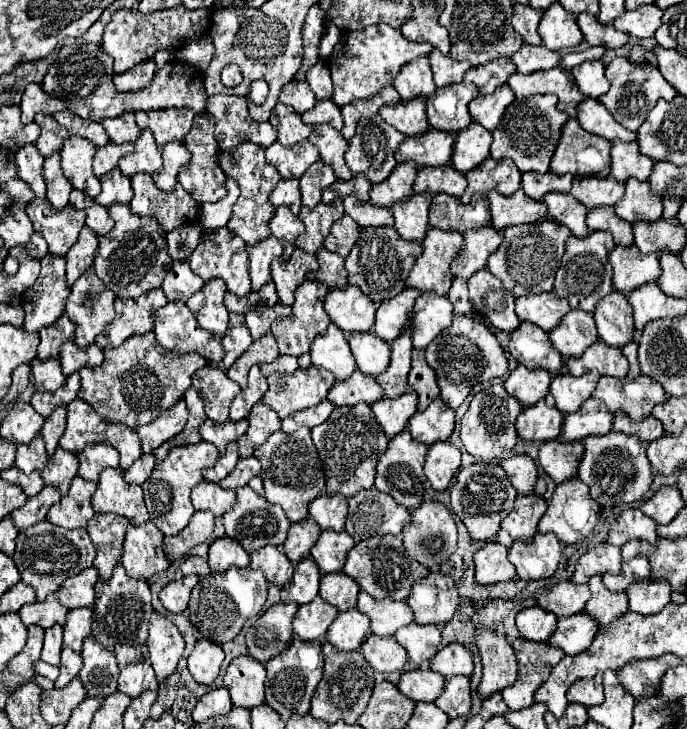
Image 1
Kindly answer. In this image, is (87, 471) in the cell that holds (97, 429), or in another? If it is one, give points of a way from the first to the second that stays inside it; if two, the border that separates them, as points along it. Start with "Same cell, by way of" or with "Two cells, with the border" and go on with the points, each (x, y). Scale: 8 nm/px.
Two cells, with the border (78, 455), (85, 449), (86, 445), (106, 442), (107, 444), (113, 446), (113, 448), (116, 448), (118, 450), (118, 453), (120, 454), (119, 470)

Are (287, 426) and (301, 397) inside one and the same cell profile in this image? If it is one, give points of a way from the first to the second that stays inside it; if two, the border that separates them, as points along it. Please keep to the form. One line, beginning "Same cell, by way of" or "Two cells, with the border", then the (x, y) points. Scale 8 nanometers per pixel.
Two cells, with the border (281, 419), (288, 418), (291, 414), (298, 411), (317, 406), (317, 404), (326, 399)

